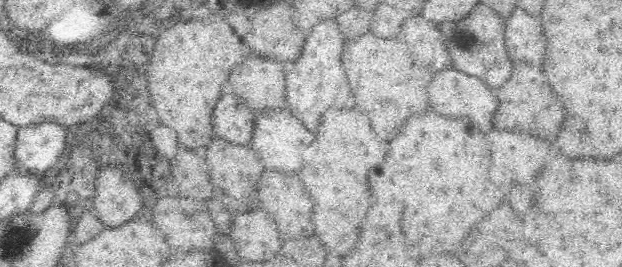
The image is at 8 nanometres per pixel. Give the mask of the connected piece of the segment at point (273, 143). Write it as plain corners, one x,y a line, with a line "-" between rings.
255,114
255,122
253,122
253,138
251,138
251,146
255,148
255,154
259,156
259,160
267,166
279,168
279,170
291,170
293,162
291,162
291,150
295,150
295,164
301,166
301,152
309,150
313,146
313,134
303,126
301,120
281,120
277,122
277,118
273,114

